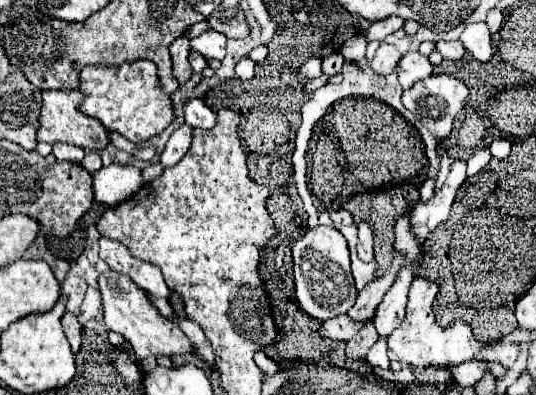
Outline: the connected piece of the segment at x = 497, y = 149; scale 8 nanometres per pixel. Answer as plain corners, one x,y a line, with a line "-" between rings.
494,140
490,144
490,154
496,158
506,158
512,150
512,142
510,140

